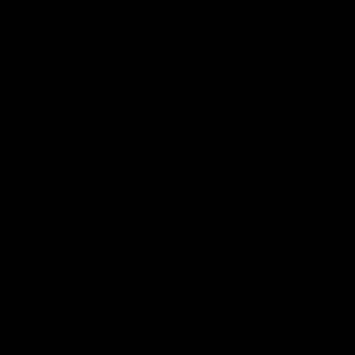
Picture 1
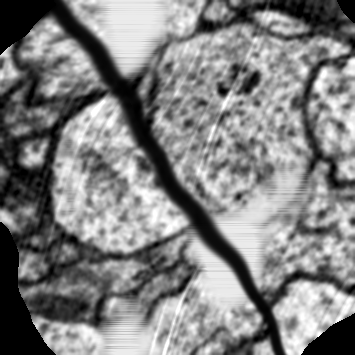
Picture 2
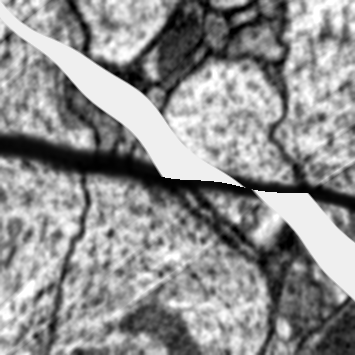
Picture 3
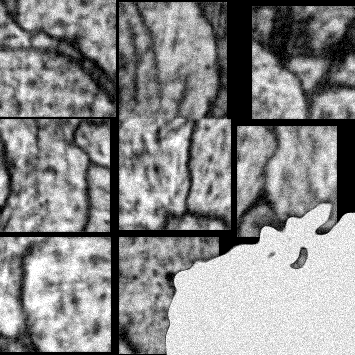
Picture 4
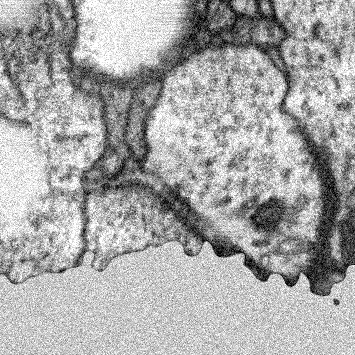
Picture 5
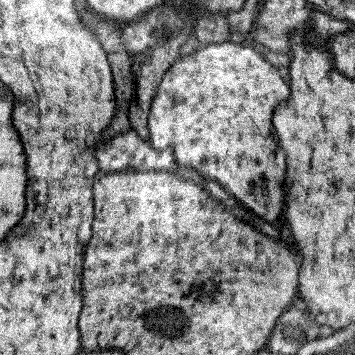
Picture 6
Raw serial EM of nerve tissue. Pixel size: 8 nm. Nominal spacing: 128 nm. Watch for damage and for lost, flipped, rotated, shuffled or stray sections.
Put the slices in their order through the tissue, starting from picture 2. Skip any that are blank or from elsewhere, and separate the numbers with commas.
2, 4, 6, 3, 5

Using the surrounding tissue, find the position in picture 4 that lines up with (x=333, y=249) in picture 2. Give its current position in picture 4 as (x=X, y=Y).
(x=129, y=133)

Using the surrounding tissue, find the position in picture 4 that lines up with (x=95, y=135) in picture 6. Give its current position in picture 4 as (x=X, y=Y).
(x=79, y=128)

